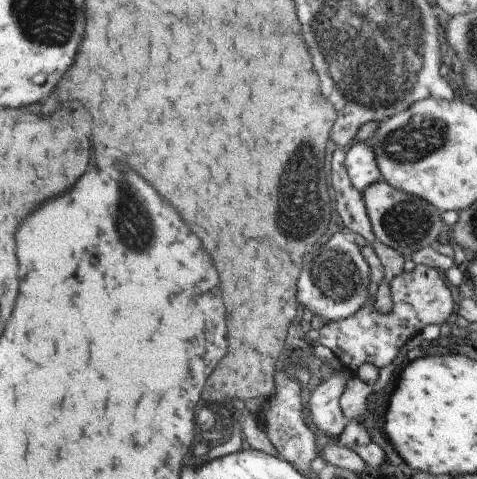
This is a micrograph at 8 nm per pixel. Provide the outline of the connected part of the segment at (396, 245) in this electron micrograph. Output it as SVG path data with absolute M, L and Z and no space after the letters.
M383 178L365 188L363 197L373 228L374 238L393 248L402 256L411 256L416 250L435 246L444 228L441 212L419 196L394 188Z

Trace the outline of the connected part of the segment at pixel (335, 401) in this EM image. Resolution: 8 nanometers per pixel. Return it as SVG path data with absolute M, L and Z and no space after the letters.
M345 367L341 371L336 371L313 390L309 401L311 404L309 414L312 415L313 423L325 432L327 437L332 436L332 439L337 439L349 423L346 416L342 414L339 400L352 374Z

